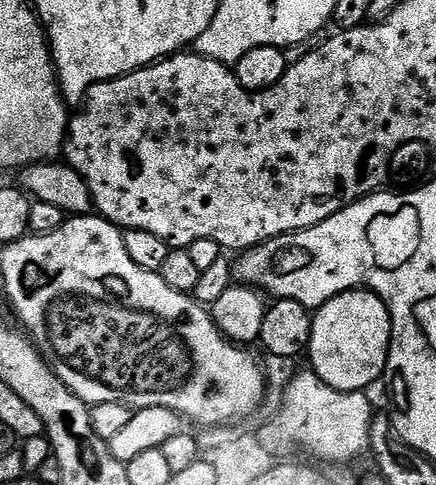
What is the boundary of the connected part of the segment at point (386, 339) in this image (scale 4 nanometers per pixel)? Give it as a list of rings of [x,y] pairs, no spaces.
[[[355,289],[332,297],[313,312],[309,366],[332,389],[366,391],[383,378],[390,352],[390,314],[373,291]]]

